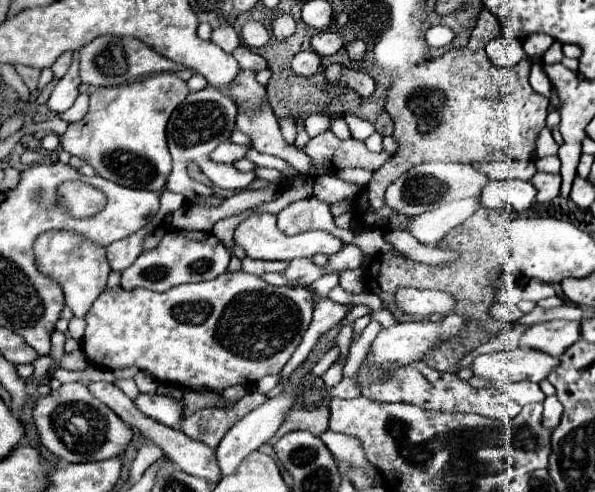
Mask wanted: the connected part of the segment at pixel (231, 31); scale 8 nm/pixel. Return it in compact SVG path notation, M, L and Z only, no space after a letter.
M227 22L212 30L212 42L216 46L220 46L224 52L234 52L234 48L240 46L240 38L238 38L236 30Z

